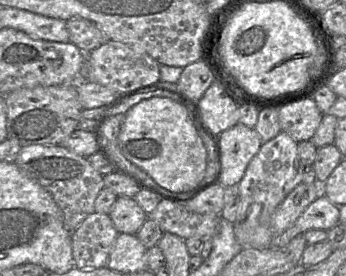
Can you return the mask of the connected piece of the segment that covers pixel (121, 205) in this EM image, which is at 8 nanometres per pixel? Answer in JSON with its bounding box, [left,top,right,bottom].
[109,197,148,234]

